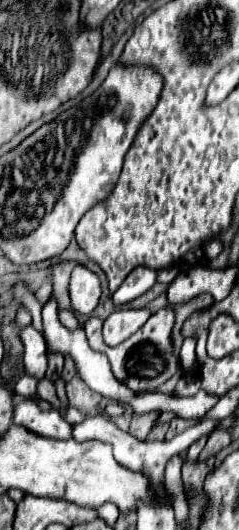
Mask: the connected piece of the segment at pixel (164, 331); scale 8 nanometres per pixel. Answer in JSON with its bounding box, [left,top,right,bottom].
[85,307,177,393]

